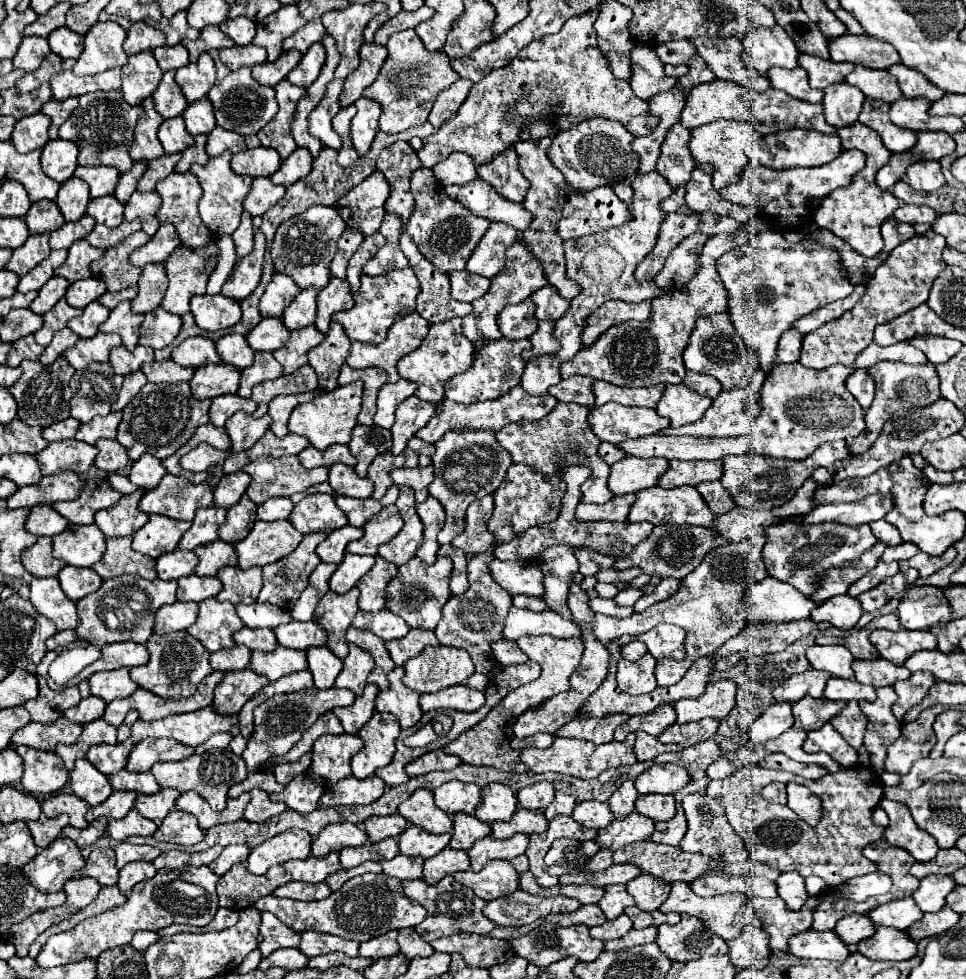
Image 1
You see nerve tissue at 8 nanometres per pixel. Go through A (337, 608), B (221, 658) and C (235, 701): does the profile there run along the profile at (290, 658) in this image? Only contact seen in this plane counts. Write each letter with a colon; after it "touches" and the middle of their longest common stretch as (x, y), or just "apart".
A: apart
B: touches (250, 659)
C: touches (260, 674)

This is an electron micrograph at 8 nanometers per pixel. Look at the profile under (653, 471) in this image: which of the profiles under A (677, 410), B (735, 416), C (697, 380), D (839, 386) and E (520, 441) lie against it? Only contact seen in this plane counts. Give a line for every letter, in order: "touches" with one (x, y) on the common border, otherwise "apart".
A: apart
B: apart
C: apart
D: touches (649, 457)
E: touches (607, 482)

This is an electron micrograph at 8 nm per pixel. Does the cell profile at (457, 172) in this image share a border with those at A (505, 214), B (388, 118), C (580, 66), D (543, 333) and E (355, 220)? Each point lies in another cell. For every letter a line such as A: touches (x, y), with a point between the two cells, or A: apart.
A: touches (461, 184)
B: apart
C: touches (456, 152)
D: apart
E: apart

